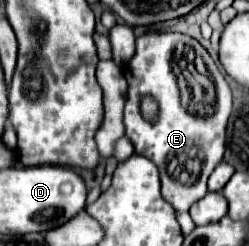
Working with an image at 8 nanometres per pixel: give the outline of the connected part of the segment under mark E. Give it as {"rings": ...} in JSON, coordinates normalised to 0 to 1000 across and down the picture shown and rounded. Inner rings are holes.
{"rings":[[[578,134],[546,159],[546,207],[530,240],[498,264],[498,313],[514,329],[498,508],[506,557],[522,565],[538,622],[594,638],[643,695],[651,801],[707,850],[755,858],[771,825],[811,809],[835,768],[827,736],[859,679],[892,654],[908,581],[908,500],[932,459],[932,370],[884,289],[859,297],[867,346],[867,443],[843,467],[755,459],[731,435],[731,394],[715,362],[715,321],[691,289],[691,224],[707,175],[747,159],[731,134]],[[610,386],[643,427],[635,492],[602,500],[562,459],[562,394]]]}

